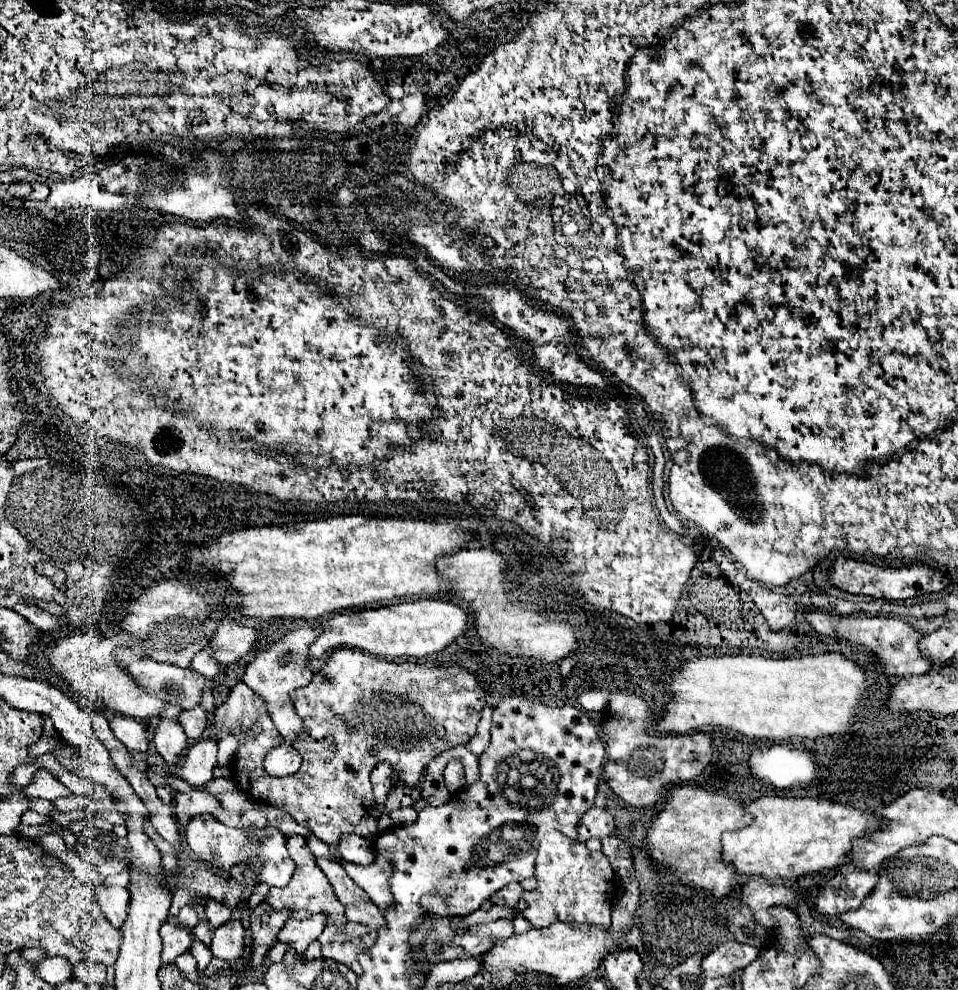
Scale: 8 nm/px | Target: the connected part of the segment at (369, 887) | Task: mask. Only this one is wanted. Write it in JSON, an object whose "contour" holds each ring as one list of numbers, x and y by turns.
{"contour":[[377,853,371,865,355,865,343,863,347,875,369,895,369,899,379,909,391,909,395,905,393,893,389,887,389,879,395,871,393,861,385,853]]}

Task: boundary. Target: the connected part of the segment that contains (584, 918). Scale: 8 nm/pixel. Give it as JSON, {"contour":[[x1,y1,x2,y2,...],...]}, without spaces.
{"contour":[[549,831,541,837,535,863,537,887,521,899,519,911,533,927,549,927,555,921,593,923,597,927,611,925,611,907,615,901,615,873,603,851,589,851,585,843,569,841,559,831]]}

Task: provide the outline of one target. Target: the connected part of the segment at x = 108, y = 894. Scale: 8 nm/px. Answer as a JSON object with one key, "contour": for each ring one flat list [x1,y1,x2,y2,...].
{"contour":[[105,883,95,887,101,911,105,917,115,925,121,927,121,921,125,921,125,909,127,909,127,889,125,887,109,887]]}

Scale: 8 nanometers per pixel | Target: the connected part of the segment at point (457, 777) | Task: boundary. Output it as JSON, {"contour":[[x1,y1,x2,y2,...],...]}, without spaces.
{"contour":[[451,759,445,767,445,785,449,793,457,793,465,787,465,775,463,775,463,765,459,759]]}

